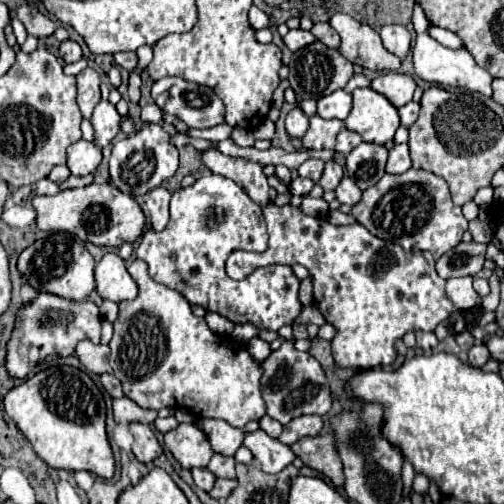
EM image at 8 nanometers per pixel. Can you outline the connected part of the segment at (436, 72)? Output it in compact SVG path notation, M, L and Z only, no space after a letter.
M418 4L413 7L412 21L421 21L414 25L416 40L415 46L413 46L413 64L415 64L415 73L419 78L423 78L423 80L427 80L431 84L467 88L471 92L481 92L485 96L491 96L491 80L493 80L493 76L487 70L483 70L481 66L477 66L475 58L469 54L467 48L453 50L453 48L447 48L447 46L439 44L437 40L433 40L427 32L429 22L423 9Z

